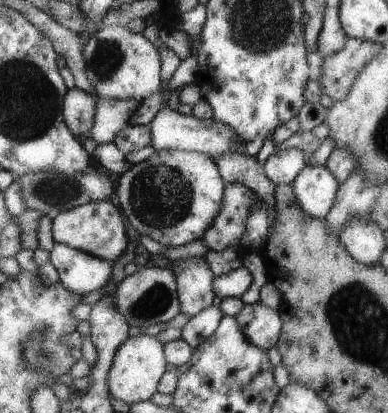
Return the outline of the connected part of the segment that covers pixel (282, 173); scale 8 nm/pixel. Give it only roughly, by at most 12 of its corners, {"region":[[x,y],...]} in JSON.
{"region":[[295,146],[269,155],[264,169],[276,185],[297,180],[307,164]]}

